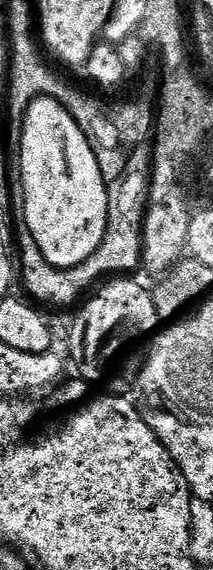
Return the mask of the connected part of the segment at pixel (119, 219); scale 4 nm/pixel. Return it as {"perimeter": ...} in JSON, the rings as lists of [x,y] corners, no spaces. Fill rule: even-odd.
{"perimeter":[[[125,160],[124,169],[126,170],[126,180],[124,180],[120,187],[116,191],[116,199],[114,205],[109,206],[106,215],[106,229],[104,233],[104,239],[101,240],[96,251],[89,256],[88,260],[84,260],[82,264],[74,265],[68,273],[73,277],[82,277],[81,288],[83,291],[89,290],[94,284],[96,279],[101,280],[103,277],[109,275],[124,275],[126,271],[134,270],[138,265],[142,263],[142,232],[145,220],[145,212],[148,207],[148,200],[146,201],[146,195],[148,193],[148,179],[150,183],[150,174],[152,169],[146,166],[144,161],[129,161]]]}

